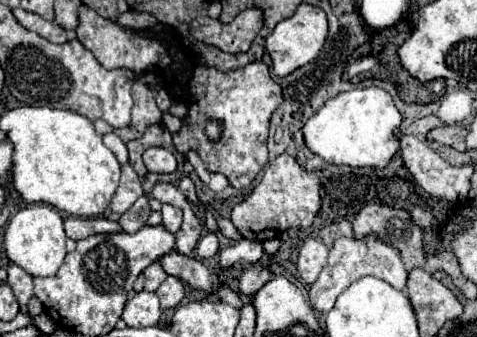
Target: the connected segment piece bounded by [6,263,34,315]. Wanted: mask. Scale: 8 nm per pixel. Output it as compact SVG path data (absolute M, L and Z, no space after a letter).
M10 263L8 265L8 285L12 287L16 299L18 299L18 305L20 305L20 311L24 315L28 315L28 301L30 297L34 295L34 287L32 287L32 275L28 275L22 267Z

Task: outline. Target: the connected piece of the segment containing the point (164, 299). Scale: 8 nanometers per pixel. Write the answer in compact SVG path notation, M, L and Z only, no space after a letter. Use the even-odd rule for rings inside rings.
M168 277L158 289L156 289L156 295L158 295L158 299L160 299L160 305L162 305L162 309L172 309L172 307L176 307L180 301L182 301L182 297L184 297L184 285L182 285L182 281L178 279L178 277Z

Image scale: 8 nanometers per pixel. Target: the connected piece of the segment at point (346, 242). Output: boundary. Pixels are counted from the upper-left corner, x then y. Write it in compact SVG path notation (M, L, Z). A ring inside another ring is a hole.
M340 237L334 241L332 249L330 249L330 257L328 257L328 263L326 267L322 269L320 277L314 281L314 285L310 287L310 303L316 311L320 313L328 313L332 307L334 307L334 301L336 297L352 283L352 281L358 281L360 277L364 275L374 275L378 279L384 279L388 281L392 287L396 287L398 291L404 291L408 279L408 271L404 269L404 263L400 259L400 253L378 241L376 237L368 237L364 241L358 241L358 239L346 239L346 237Z

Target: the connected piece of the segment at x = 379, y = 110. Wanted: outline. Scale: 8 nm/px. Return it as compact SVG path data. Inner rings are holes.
M380 87L352 89L328 99L324 107L302 127L306 147L324 161L348 167L386 167L400 147L394 135L400 127L400 113L392 97Z

